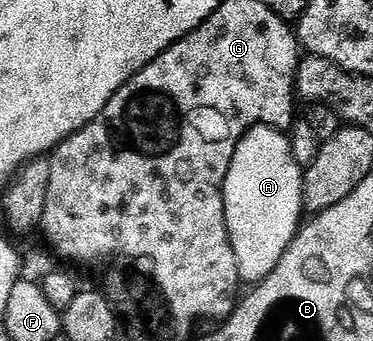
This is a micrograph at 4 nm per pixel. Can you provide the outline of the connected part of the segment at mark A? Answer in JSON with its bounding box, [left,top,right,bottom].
[223,127,305,285]

